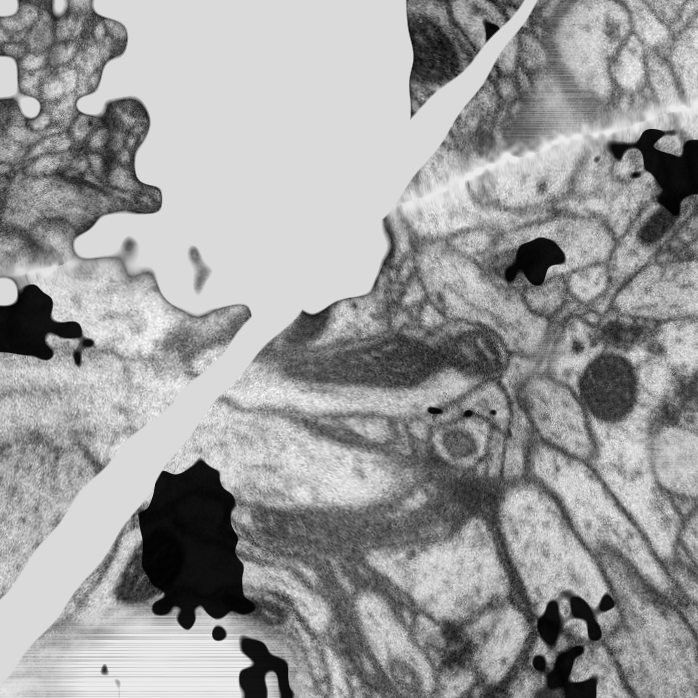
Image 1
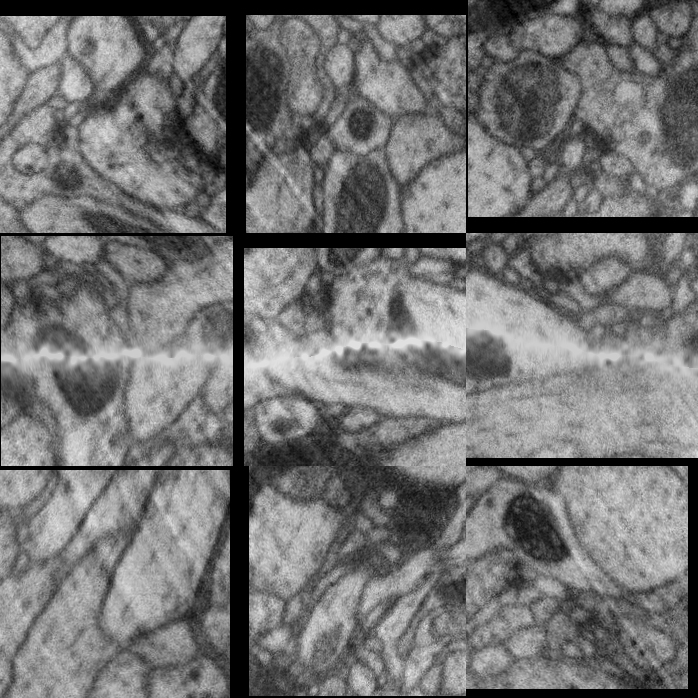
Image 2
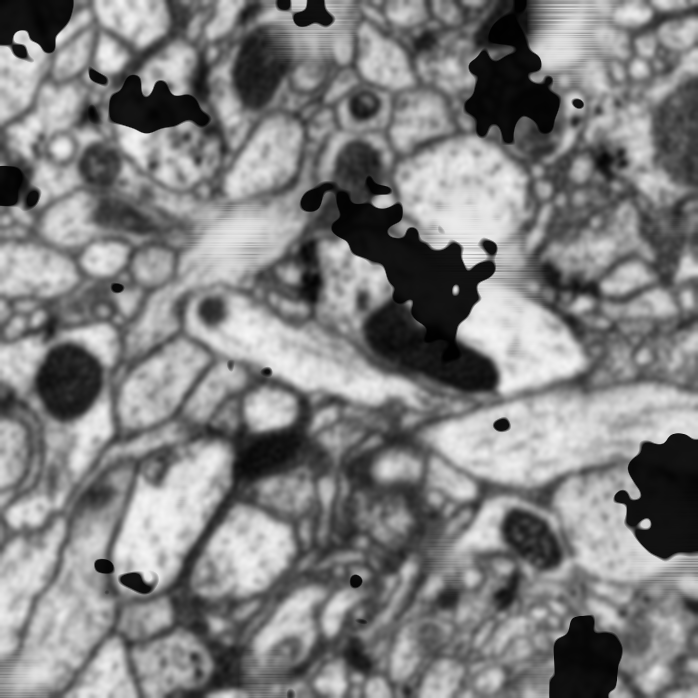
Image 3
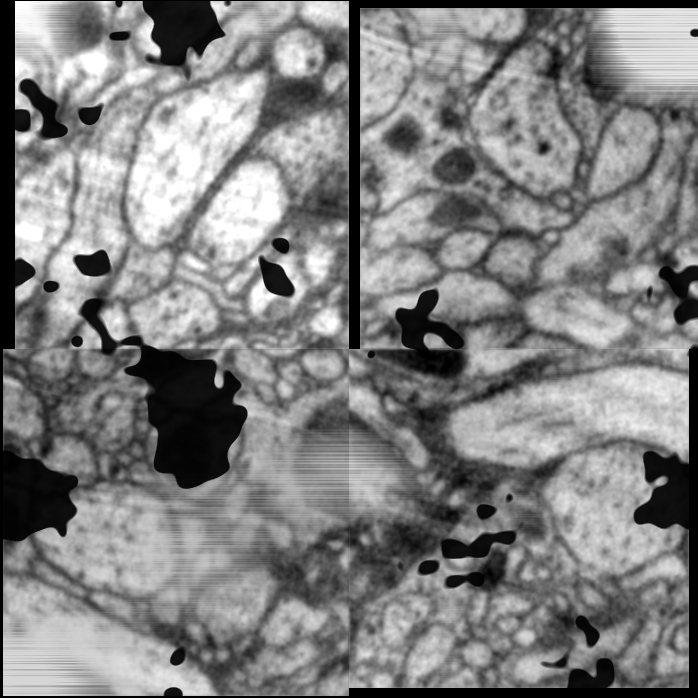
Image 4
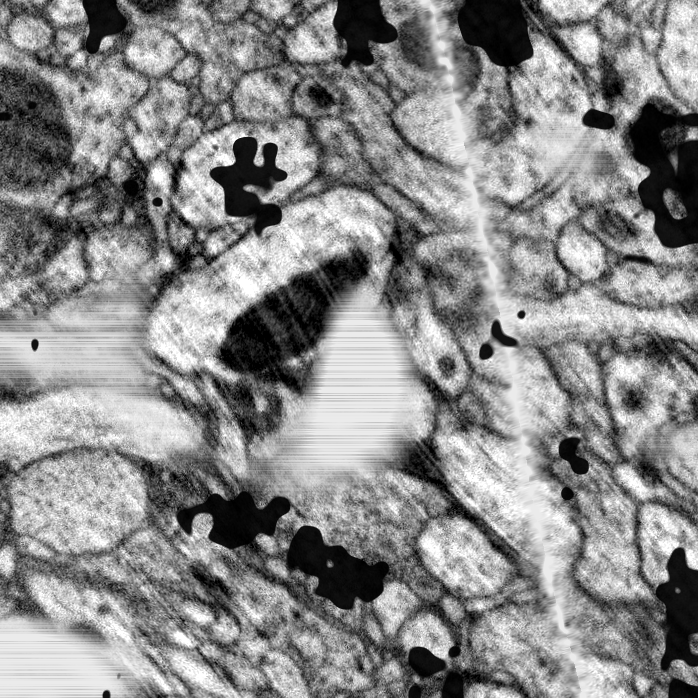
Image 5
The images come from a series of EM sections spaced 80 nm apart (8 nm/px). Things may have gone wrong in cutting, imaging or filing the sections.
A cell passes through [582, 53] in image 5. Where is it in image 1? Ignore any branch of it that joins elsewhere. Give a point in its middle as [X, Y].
[628, 69]

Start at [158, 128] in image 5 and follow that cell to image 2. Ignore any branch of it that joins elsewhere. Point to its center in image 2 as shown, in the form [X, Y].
[527, 103]

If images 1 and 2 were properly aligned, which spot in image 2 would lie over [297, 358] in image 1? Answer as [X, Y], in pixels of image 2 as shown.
[426, 364]

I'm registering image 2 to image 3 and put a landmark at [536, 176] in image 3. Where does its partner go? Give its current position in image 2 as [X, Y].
[523, 157]

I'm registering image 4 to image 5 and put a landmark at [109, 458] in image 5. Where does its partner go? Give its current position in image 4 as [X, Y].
[592, 452]

